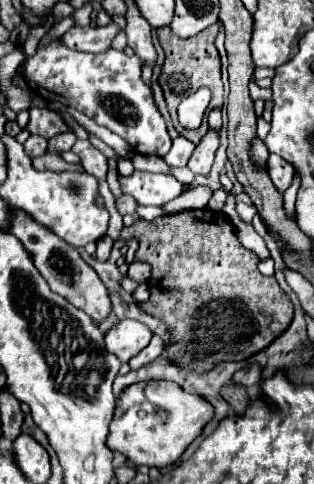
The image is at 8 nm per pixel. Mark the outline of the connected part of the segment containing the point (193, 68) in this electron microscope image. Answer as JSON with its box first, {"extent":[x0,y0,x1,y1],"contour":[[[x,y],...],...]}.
{"extent":[157,29,223,145],"contour":[[[205,29],[205,31],[201,31],[201,33],[197,33],[195,37],[189,37],[189,39],[177,39],[171,31],[159,31],[157,35],[159,35],[159,43],[161,43],[163,51],[165,51],[165,63],[163,63],[163,71],[161,71],[161,77],[159,77],[159,85],[161,85],[161,89],[165,93],[165,101],[167,101],[173,125],[183,137],[191,139],[197,145],[207,135],[207,119],[203,119],[203,125],[199,129],[195,129],[195,131],[183,129],[177,123],[177,105],[187,95],[197,91],[199,87],[209,87],[211,89],[211,103],[207,107],[207,113],[213,111],[213,109],[223,107],[221,63],[219,63],[219,53],[215,49],[215,29]]]}

